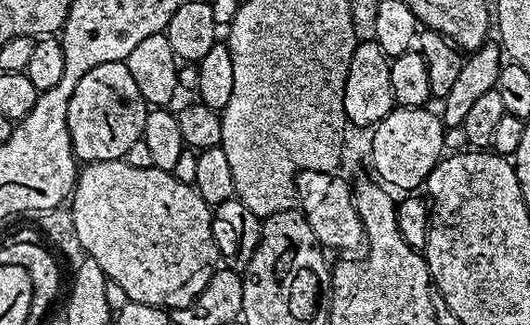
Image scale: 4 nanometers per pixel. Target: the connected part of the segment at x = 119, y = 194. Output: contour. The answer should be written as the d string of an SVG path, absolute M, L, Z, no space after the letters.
M112 159L111 161L84 164L80 168L77 182L73 185L72 203L71 212L74 219L75 233L78 234L86 256L97 262L99 269L103 269L106 279L119 282L120 285L123 285L123 290L127 293L129 301L143 301L144 303L155 303L158 305L164 304L166 302L164 299L179 290L192 275L197 274L213 261L215 263L218 260L219 256L217 254L217 246L215 245L215 237L211 233L213 212L209 204L203 201L203 197L199 197L197 188L192 183L179 181L172 173L160 171L158 167L151 166L147 169L135 169L135 165L126 163L124 159Z

